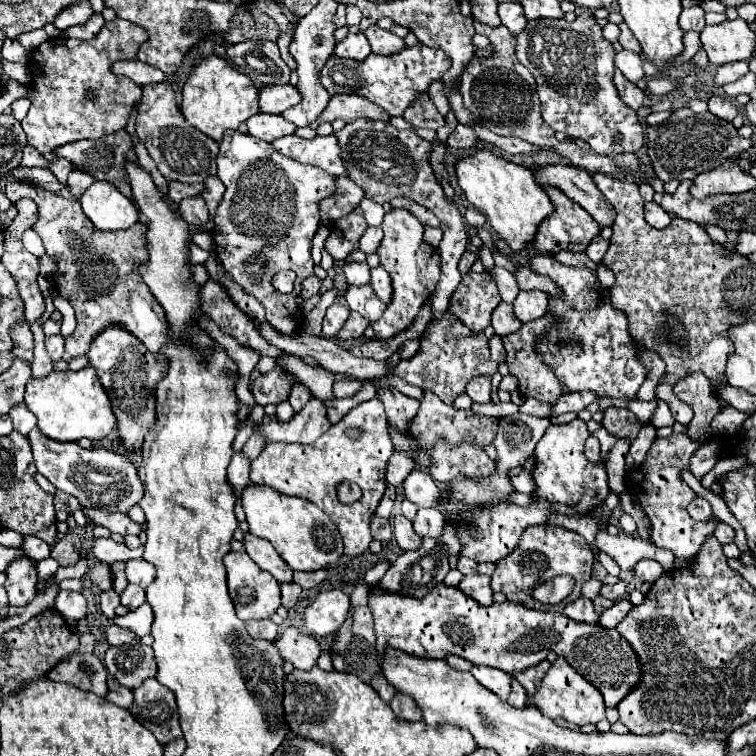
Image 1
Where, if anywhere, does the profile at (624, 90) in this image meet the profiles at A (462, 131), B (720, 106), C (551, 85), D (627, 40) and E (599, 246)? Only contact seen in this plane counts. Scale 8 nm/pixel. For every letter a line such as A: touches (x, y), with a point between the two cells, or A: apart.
A: apart
B: apart
C: touches (619, 95)
D: apart
E: apart

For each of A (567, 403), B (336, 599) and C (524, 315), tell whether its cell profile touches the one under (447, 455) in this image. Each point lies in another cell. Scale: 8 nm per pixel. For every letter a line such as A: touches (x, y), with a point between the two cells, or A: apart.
A: apart
B: apart
C: apart

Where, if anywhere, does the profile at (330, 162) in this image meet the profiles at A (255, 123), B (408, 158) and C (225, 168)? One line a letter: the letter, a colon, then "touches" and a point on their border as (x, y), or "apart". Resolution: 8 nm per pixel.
A: touches (282, 136)
B: touches (340, 154)
C: touches (299, 161)

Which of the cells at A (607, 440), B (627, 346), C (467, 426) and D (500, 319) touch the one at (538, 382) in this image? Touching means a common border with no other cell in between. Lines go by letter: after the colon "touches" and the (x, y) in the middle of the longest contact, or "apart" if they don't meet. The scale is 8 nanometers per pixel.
A: apart
B: touches (541, 359)
C: apart
D: touches (512, 332)

